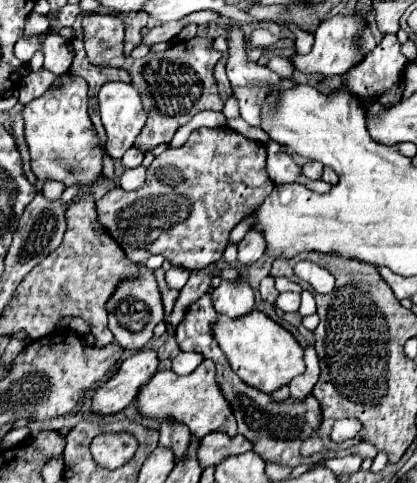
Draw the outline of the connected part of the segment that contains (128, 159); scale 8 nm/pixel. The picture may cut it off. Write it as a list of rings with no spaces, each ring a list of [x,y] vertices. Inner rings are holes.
[[[130,148],[130,150],[126,150],[126,154],[122,156],[122,164],[126,166],[126,168],[136,168],[136,166],[140,166],[142,164],[142,158],[144,158],[144,154],[138,150],[138,148]]]

